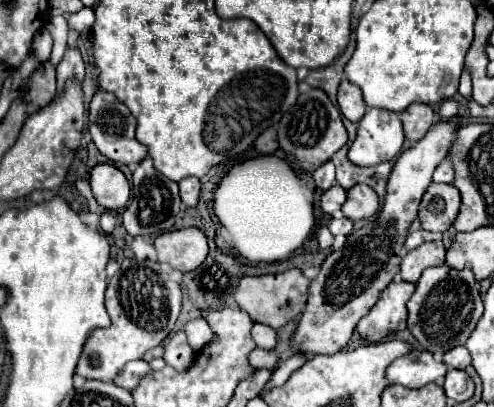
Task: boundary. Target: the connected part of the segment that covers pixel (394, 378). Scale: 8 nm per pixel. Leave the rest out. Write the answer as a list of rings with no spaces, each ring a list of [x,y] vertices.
[[[416,349],[392,361],[386,369],[386,379],[390,385],[402,385],[408,389],[424,387],[440,375],[446,375],[446,365],[434,361],[430,351]]]

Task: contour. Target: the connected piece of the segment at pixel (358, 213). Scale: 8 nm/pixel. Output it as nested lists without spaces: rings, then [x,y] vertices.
[[[354,185],[348,191],[346,203],[342,205],[342,213],[350,221],[368,219],[376,211],[378,211],[378,197],[376,197],[376,193],[372,193],[372,187],[368,187],[368,185]]]

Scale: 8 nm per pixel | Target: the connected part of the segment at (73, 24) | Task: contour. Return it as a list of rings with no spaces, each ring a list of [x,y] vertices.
[[[82,7],[78,13],[74,13],[68,21],[70,29],[76,29],[78,33],[82,31],[90,31],[92,29],[92,23],[94,23],[94,9],[92,7]]]

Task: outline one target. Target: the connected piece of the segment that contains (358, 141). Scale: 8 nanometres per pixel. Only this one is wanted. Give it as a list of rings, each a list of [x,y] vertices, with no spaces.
[[[368,109],[358,123],[358,133],[348,149],[348,159],[360,167],[392,161],[404,143],[402,121],[396,113]]]

